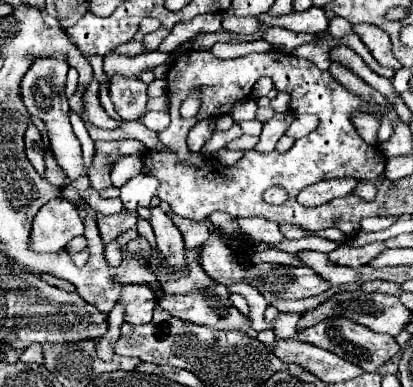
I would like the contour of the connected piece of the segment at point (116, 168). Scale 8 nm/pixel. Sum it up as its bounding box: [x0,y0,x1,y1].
[112,154,142,188]

